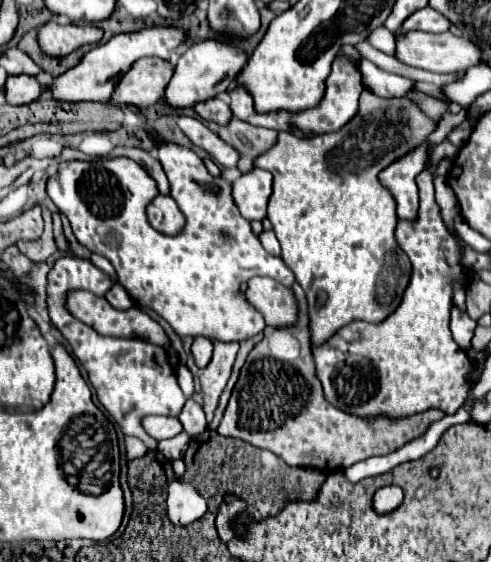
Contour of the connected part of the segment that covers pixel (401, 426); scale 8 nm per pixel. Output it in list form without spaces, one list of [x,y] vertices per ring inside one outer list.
[[[301,294],[301,304],[305,306],[305,326],[301,328],[299,338],[301,344],[299,358],[291,362],[273,358],[267,346],[269,330],[265,330],[265,338],[249,352],[241,368],[239,380],[233,388],[229,406],[219,426],[221,436],[241,438],[257,448],[271,450],[289,466],[339,470],[371,456],[385,456],[389,452],[395,452],[407,442],[423,436],[433,422],[445,416],[445,412],[441,410],[427,410],[401,420],[389,418],[365,420],[345,414],[331,406],[329,402],[325,402],[321,382],[315,376],[315,362],[309,344],[305,294]]]

